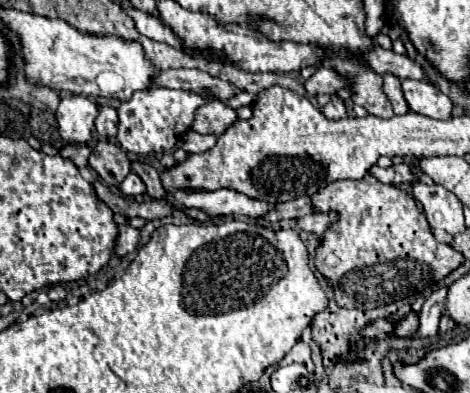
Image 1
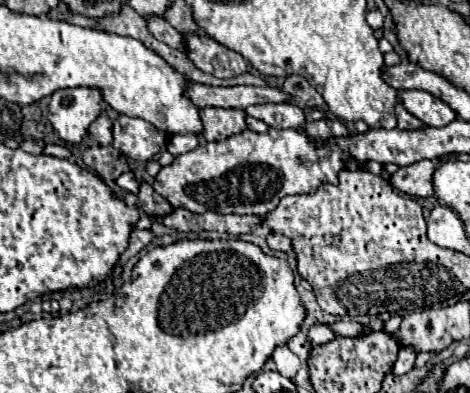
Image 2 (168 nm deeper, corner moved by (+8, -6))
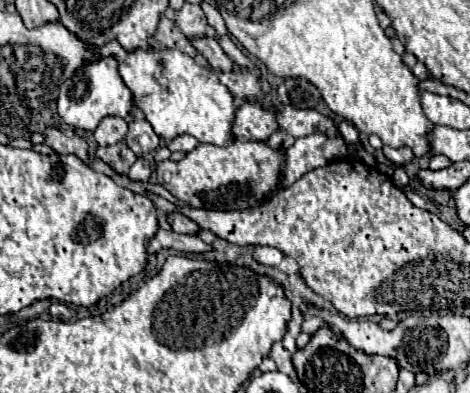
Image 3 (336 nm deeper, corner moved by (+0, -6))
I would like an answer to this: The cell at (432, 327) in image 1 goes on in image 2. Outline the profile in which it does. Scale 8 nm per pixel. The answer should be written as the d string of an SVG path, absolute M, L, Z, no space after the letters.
M402 347L398 351L398 359L394 363L394 373L396 375L402 375L406 371L410 371L414 367L414 361L416 361L416 349L414 347Z

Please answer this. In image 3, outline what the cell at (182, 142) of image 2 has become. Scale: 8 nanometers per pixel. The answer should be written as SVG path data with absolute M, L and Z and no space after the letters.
M180 135L180 137L176 137L176 139L172 139L172 141L168 143L168 149L170 149L170 151L184 151L184 153L188 153L188 151L192 151L196 145L198 145L198 141L196 141L192 135Z

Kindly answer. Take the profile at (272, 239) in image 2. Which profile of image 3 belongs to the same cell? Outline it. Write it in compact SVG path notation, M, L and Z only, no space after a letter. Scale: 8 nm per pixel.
M254 247L252 257L254 257L258 263L262 263L262 265L278 267L284 255L282 255L278 249L274 249L274 247Z

